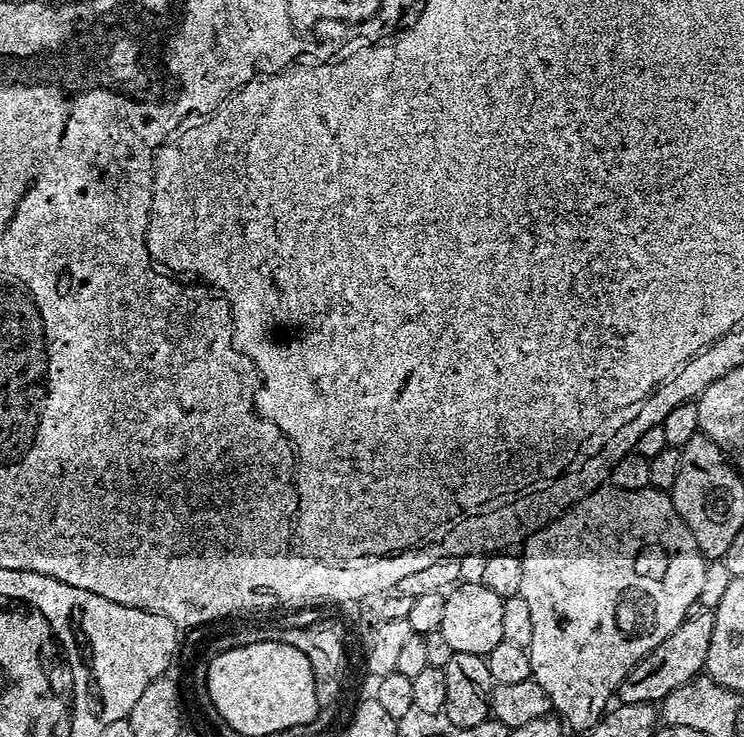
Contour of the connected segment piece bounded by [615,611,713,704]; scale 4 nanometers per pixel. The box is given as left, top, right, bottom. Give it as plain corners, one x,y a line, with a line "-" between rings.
697,611
689,615
632,668
630,674
619,684
615,697
621,704
644,704
662,701
669,694
686,685
704,669
709,652
710,635
713,633
713,616
709,611

